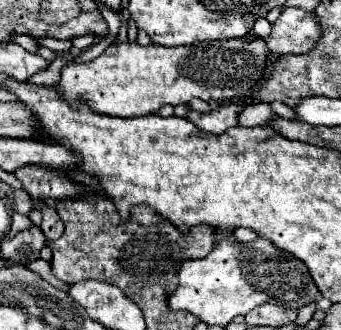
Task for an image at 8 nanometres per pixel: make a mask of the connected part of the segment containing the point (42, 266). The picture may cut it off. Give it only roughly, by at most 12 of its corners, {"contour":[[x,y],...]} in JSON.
{"contour":[[44,259],[28,263],[28,269],[58,289],[66,285],[56,279],[48,261]]}

